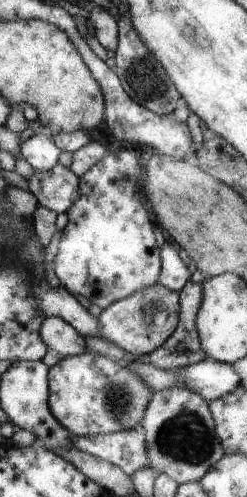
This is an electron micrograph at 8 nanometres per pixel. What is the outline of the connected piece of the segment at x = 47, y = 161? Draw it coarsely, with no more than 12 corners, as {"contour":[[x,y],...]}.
{"contour":[[50,131],[20,143],[20,154],[36,172],[52,170],[61,150]]}

